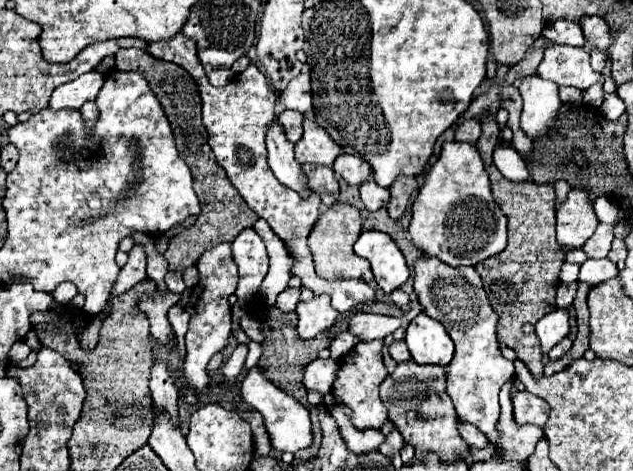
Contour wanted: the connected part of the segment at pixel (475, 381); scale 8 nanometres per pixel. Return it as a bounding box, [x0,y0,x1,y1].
[415,259,515,443]

